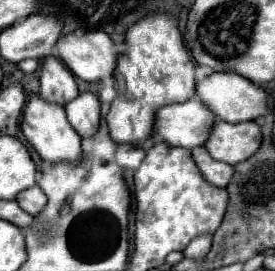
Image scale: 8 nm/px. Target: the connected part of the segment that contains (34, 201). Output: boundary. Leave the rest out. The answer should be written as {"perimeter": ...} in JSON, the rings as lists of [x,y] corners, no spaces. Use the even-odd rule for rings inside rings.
{"perimeter":[[[33,185],[33,187],[29,187],[29,189],[25,189],[25,191],[21,191],[21,193],[17,195],[17,203],[19,203],[27,213],[39,215],[39,213],[45,209],[45,205],[47,205],[47,197],[45,197],[45,193],[43,193],[37,185]]]}

